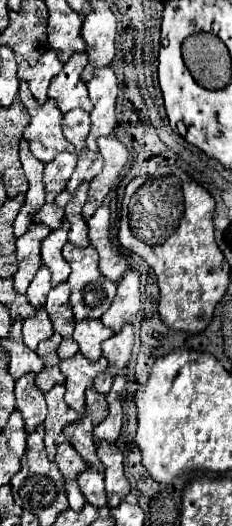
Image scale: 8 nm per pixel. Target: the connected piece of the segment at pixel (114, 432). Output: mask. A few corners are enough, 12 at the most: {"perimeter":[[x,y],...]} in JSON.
{"perimeter":[[115,377],[107,395],[109,415],[93,435],[115,443],[123,425],[121,391],[127,377]]}

